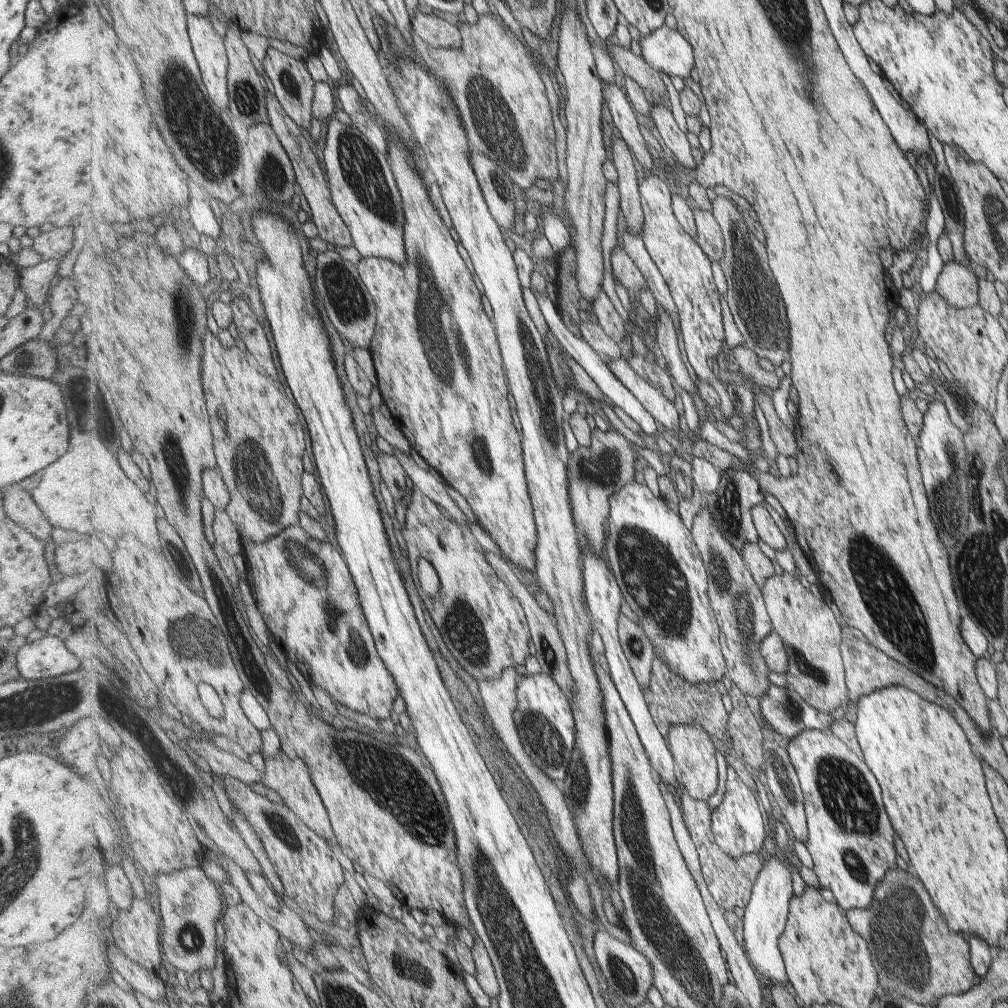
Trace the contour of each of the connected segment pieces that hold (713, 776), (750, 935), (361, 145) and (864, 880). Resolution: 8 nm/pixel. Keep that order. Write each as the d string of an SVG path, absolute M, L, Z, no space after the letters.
M674 725L670 729L668 746L674 755L678 770L678 780L686 786L686 789L700 801L711 798L719 784L719 768L717 768L716 744L713 744L710 733L701 725Z
M776 858L765 862L756 876L754 886L751 887L751 900L745 908L744 922L744 947L751 961L751 966L756 974L769 980L769 985L779 982L779 985L788 983L784 969L784 962L778 949L779 935L784 931L788 917L788 902L793 896L791 891L790 870L783 862Z
M329 120L326 143L321 151L333 200L353 235L354 246L363 257L374 256L407 264L406 214L402 194L388 159L355 125Z
M804 729L788 740L785 748L793 765L790 773L798 778L802 790L806 816L806 839L803 844L810 854L817 882L831 891L840 909L866 909L871 904L875 884L885 878L887 868L896 866L893 828L881 804L881 792L875 782L877 778L869 772L863 760L859 760L829 730Z

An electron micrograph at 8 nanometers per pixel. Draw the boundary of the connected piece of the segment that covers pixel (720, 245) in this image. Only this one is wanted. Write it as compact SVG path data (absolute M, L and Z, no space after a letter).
M700 208L694 213L698 226L696 241L713 262L721 264L726 256L726 240L719 221L713 213Z

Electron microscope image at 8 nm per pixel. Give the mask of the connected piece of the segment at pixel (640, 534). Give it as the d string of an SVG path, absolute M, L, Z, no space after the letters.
M633 481L618 493L610 496L609 537L605 556L623 592L625 603L639 619L654 645L658 657L689 683L715 683L727 676L728 667L720 645L722 633L710 602L709 574L692 530L683 523L680 515L667 508L649 486Z

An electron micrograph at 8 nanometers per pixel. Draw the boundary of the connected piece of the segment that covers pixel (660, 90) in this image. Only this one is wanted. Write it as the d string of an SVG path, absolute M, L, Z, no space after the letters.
M616 43L610 48L610 54L622 72L636 80L645 90L660 96L667 95L661 76L641 55L635 56L630 49Z

